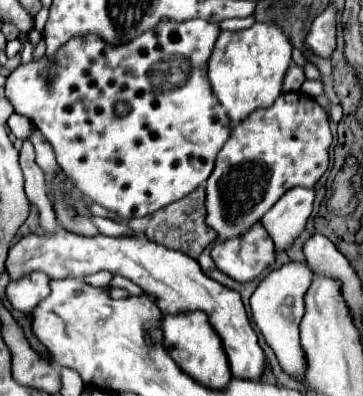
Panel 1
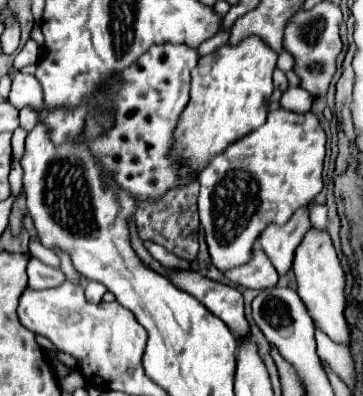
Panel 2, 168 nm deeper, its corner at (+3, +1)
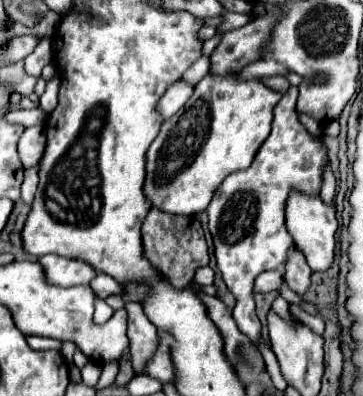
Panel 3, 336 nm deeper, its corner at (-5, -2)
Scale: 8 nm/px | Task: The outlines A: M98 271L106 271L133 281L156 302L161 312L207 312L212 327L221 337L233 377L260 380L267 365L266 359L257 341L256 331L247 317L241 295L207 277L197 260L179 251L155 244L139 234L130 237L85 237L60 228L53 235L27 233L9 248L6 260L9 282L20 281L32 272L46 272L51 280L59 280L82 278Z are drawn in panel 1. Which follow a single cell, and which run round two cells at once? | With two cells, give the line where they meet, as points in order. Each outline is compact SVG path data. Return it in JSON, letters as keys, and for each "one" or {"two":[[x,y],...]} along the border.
{"A":"one"}

